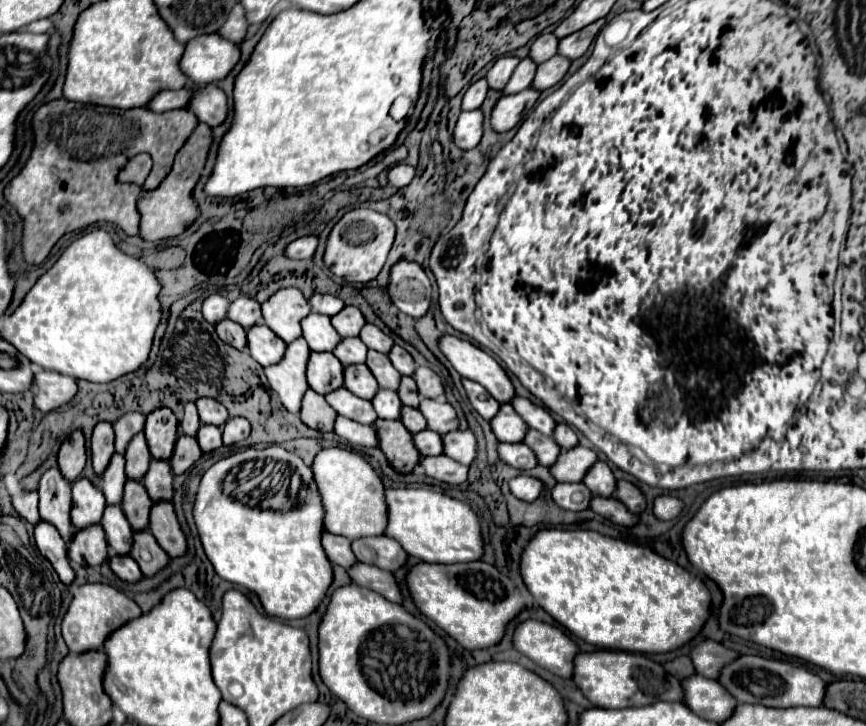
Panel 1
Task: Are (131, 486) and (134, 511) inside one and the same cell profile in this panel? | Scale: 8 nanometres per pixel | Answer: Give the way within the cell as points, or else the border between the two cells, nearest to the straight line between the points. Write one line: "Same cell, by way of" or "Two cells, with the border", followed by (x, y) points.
Same cell, by way of (129, 499)

